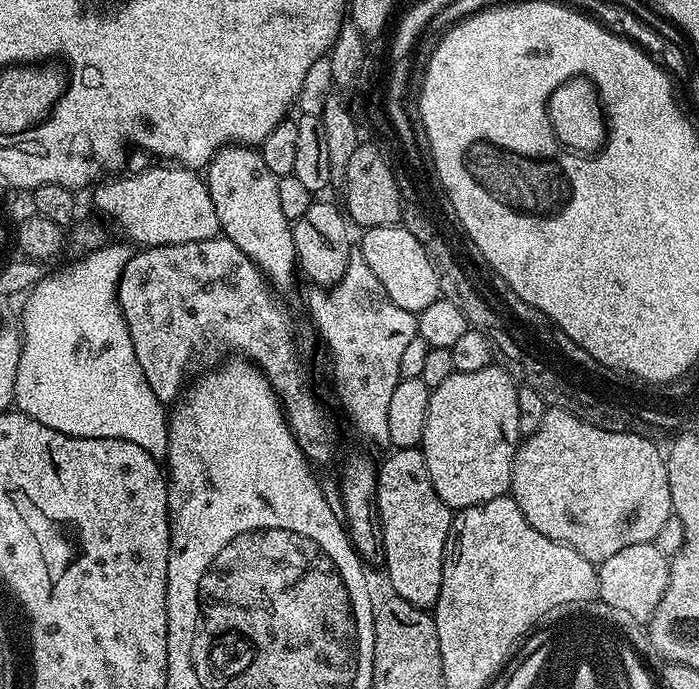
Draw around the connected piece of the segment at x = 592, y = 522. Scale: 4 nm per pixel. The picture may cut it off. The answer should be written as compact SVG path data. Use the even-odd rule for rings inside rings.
M549 408L542 418L542 426L538 426L538 430L527 433L523 437L520 447L516 450L514 466L512 467L510 495L515 500L518 510L522 510L526 522L530 522L530 526L534 526L534 530L538 530L538 534L546 534L551 540L557 540L559 544L565 544L574 550L578 550L578 554L582 554L582 558L586 558L592 564L599 566L606 558L618 554L618 550L626 550L626 546L653 543L658 530L662 530L662 526L674 514L672 499L670 498L670 482L666 474L665 457L662 455L661 449L659 452L648 439L647 435L636 431L611 432L610 430L598 430L598 426L590 426L586 422L582 422L582 418L574 418L574 414L570 414L566 410Z

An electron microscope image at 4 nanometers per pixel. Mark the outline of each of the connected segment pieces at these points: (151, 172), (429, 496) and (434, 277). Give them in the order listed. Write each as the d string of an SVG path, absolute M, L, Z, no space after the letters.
M183 166L148 168L121 180L109 179L95 185L92 200L104 216L116 223L120 232L129 236L133 245L164 248L167 244L185 244L212 240L221 235L218 214L208 193L208 185L195 171Z
M398 448L389 451L384 461L379 461L376 474L376 510L380 513L380 529L384 554L382 568L388 571L388 580L392 583L391 591L406 602L425 610L436 603L442 586L444 569L444 551L448 537L452 535L453 509L447 508L438 498L426 470L426 458L420 448Z
M387 224L369 228L363 235L361 240L359 237L358 250L362 258L366 258L366 266L370 266L378 282L382 282L382 290L390 294L390 302L402 306L402 310L419 314L422 310L426 310L426 306L430 306L430 302L441 299L438 274L422 242L418 242L418 238L410 234L410 230L402 226Z

